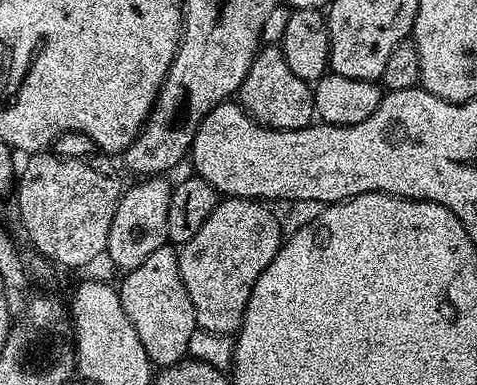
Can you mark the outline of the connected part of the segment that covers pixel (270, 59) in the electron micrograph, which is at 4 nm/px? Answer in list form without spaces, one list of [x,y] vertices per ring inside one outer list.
[[[265,46],[258,51],[251,62],[251,70],[247,70],[247,78],[241,83],[239,103],[251,119],[277,132],[297,134],[315,120],[312,87],[287,66],[287,58],[277,46]]]

